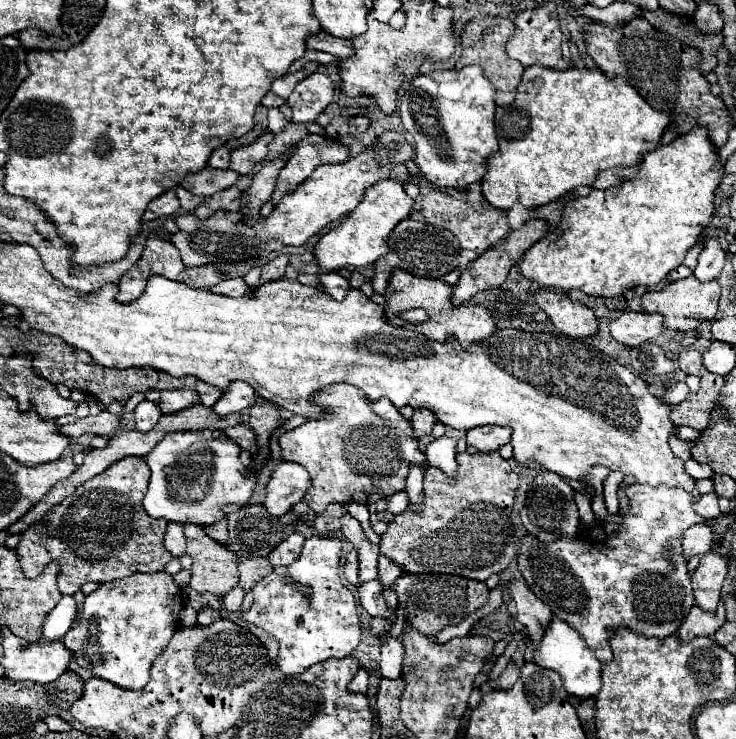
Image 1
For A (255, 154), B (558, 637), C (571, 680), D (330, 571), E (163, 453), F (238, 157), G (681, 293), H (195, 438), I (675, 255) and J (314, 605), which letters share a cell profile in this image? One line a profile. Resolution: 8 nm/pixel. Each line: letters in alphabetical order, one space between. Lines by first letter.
A F
B C
D J
E H
G
I

